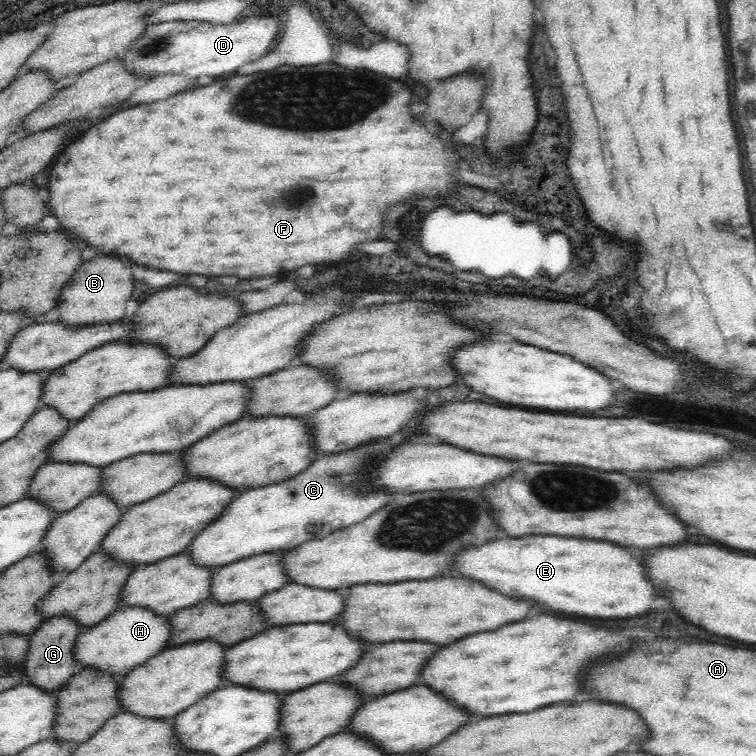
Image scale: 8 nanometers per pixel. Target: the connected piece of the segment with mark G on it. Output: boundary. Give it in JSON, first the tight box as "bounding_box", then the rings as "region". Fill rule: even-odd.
{"bounding_box":[24,614,84,692],"region":[[[66,614],[54,615],[38,626],[38,630],[30,635],[30,654],[24,666],[27,682],[53,692],[64,687],[66,682],[82,669],[82,664],[74,657],[74,646],[84,629],[78,619]]]}

